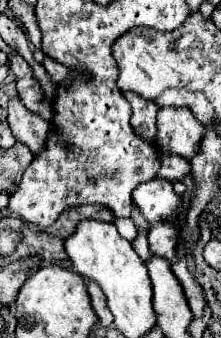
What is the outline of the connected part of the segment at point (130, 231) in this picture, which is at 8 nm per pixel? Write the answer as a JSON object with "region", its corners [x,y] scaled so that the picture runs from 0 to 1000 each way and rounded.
{"region":[[[525,645],[516,663],[557,704],[593,719],[606,713],[620,698],[620,675],[593,645]]]}

